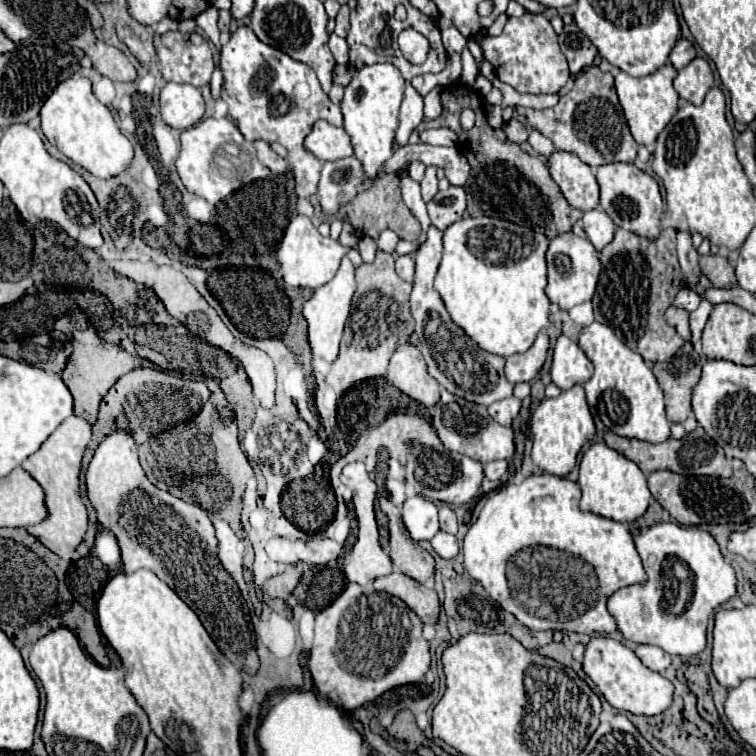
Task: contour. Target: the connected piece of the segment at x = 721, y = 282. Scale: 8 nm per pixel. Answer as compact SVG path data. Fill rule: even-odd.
M707 254L707 256L701 256L699 266L701 266L701 272L709 278L713 288L735 288L737 286L735 270L727 258Z

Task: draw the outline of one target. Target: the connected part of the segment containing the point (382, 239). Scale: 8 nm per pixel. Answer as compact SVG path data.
M383 230L383 232L381 232L381 236L379 236L379 240L377 240L377 246L379 246L379 250L393 254L393 252L395 252L397 242L399 242L397 234L393 234L391 230Z

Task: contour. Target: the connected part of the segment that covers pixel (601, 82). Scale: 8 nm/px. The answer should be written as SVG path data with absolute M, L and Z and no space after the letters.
M597 66L585 68L575 78L573 90L561 96L557 106L547 110L533 110L519 106L517 116L523 118L527 126L539 130L543 136L553 140L557 150L573 152L575 156L581 158L581 162L593 168L611 162L633 164L633 160L637 158L637 142L633 140L623 110L619 106L613 76L609 72L601 72Z

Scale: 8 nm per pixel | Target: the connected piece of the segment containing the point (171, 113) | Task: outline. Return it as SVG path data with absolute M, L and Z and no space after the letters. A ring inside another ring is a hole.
M167 82L161 90L161 116L171 128L191 128L203 118L205 102L201 90L189 84Z

